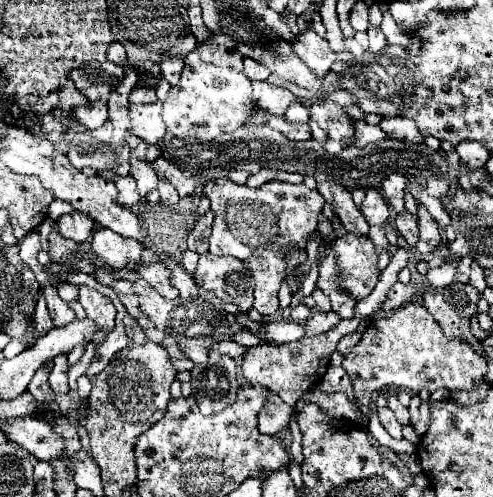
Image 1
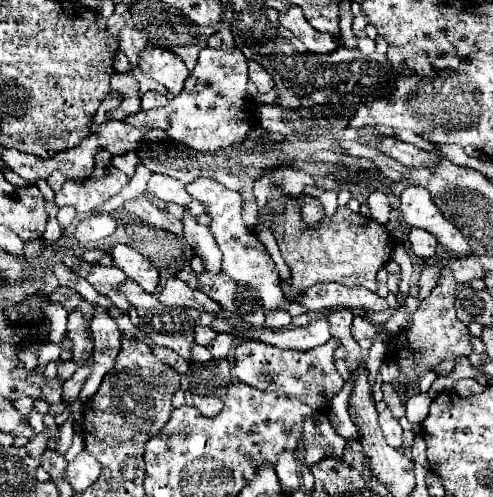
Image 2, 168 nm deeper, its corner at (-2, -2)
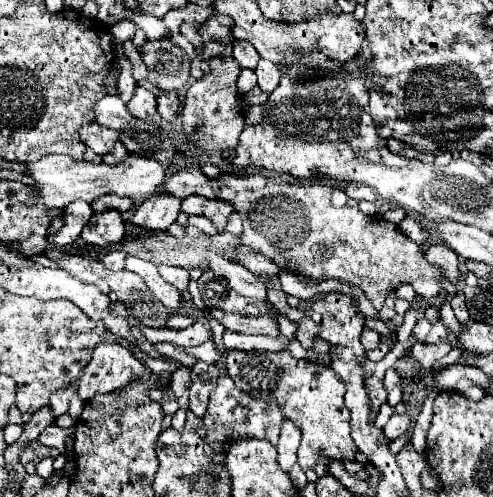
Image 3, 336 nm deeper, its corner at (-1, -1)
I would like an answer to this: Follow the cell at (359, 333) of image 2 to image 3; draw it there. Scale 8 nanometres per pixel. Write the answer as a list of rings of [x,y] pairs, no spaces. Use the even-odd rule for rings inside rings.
[[[364,329],[362,331],[362,337],[360,337],[360,341],[362,341],[362,345],[364,345],[364,349],[368,351],[368,349],[375,349],[376,345],[380,343],[380,335],[376,333],[376,331],[372,331],[372,329]]]

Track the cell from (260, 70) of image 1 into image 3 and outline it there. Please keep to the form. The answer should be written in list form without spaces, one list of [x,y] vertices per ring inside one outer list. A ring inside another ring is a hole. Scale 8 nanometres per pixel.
[[[260,59],[258,67],[256,67],[256,75],[258,75],[258,87],[264,93],[272,93],[278,87],[278,79],[280,79],[280,71],[272,61]]]

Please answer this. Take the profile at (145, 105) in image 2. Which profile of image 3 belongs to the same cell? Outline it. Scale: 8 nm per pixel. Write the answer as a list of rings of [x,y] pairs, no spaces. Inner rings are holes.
[[[174,91],[162,93],[158,96],[157,101],[157,111],[166,121],[174,121],[174,119],[180,115],[180,103],[182,103],[182,101],[176,97]]]

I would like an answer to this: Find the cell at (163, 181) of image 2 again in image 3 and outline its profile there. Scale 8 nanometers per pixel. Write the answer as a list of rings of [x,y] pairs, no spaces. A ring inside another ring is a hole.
[[[160,195],[146,199],[130,217],[130,223],[150,229],[150,231],[166,231],[178,217],[180,201],[172,195]]]

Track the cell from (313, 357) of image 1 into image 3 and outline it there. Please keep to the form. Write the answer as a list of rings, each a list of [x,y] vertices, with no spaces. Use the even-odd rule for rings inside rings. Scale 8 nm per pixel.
[[[228,351],[226,369],[238,389],[262,401],[266,401],[266,395],[270,399],[274,397],[282,413],[302,429],[302,445],[298,449],[298,463],[302,469],[312,469],[320,455],[332,459],[356,459],[358,447],[350,435],[350,411],[344,405],[344,385],[328,365],[310,361],[290,361],[282,365],[280,359],[270,361],[268,353]]]

